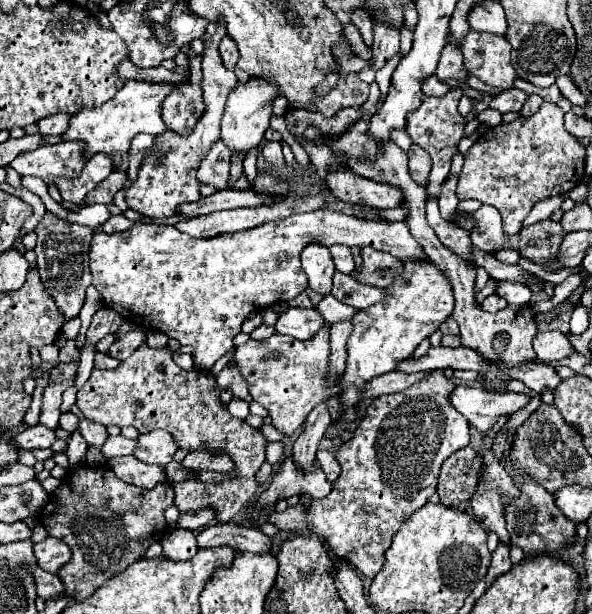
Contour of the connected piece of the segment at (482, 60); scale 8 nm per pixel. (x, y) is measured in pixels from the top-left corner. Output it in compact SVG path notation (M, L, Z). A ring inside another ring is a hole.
M469 31L469 35L461 43L461 51L467 71L481 79L485 85L503 91L513 87L517 73L511 67L511 45L505 37Z

